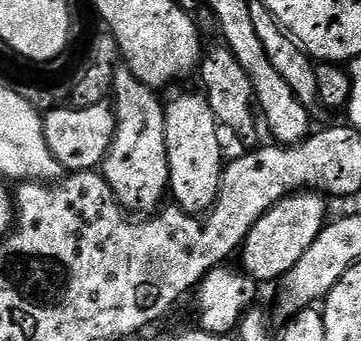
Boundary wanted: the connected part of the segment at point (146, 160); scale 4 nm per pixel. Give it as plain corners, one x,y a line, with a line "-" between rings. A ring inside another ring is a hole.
119,71
114,77
112,108
114,117
118,120
118,126
114,132
114,141
110,144
110,152
106,154
106,159
100,166
100,172
112,187
122,208
130,215
153,214
163,204
161,201
167,200
168,197
170,176
168,175
168,151
164,127
166,107
163,98
158,97
161,96
155,90
140,83
140,79
136,79
129,71

